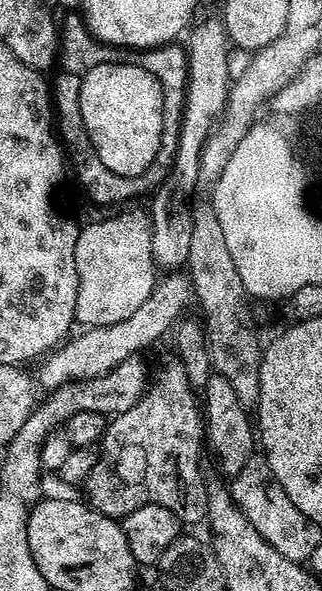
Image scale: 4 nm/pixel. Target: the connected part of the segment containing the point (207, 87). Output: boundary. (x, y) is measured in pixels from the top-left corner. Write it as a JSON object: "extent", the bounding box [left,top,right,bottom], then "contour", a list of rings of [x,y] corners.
{"extent":[149,16,231,271],"contour":[[[217,16],[217,18],[207,17],[197,23],[198,21],[190,28],[187,35],[189,41],[185,43],[188,57],[187,97],[184,103],[178,147],[174,155],[169,182],[152,194],[151,199],[153,201],[151,203],[151,211],[149,210],[149,218],[151,220],[151,255],[155,259],[156,266],[171,271],[182,268],[188,259],[192,231],[189,202],[195,189],[199,161],[203,154],[203,145],[211,131],[213,121],[215,120],[216,122],[226,108],[227,94],[229,94],[231,86],[229,55],[227,53],[229,38],[224,22]]]}

